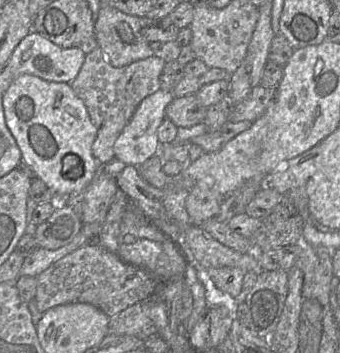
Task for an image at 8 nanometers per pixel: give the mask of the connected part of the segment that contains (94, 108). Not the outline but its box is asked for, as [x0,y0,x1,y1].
[70,47,165,164]

